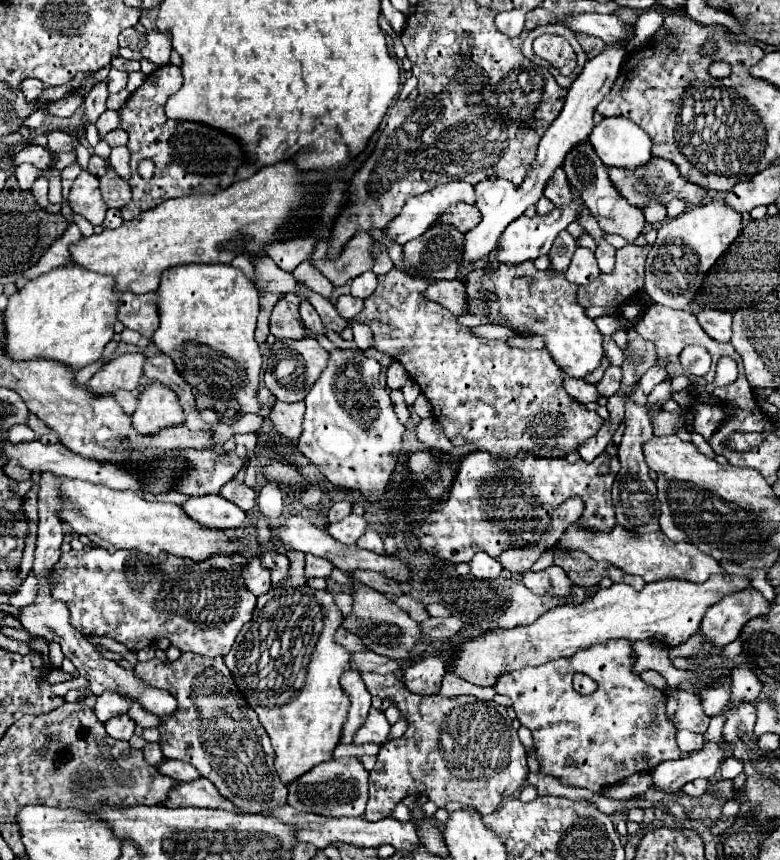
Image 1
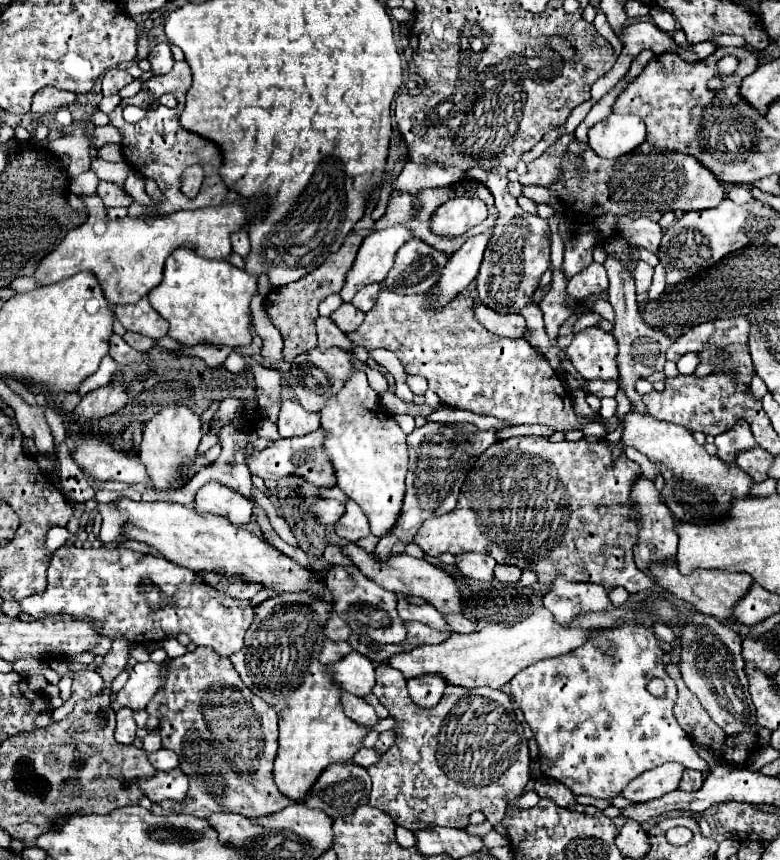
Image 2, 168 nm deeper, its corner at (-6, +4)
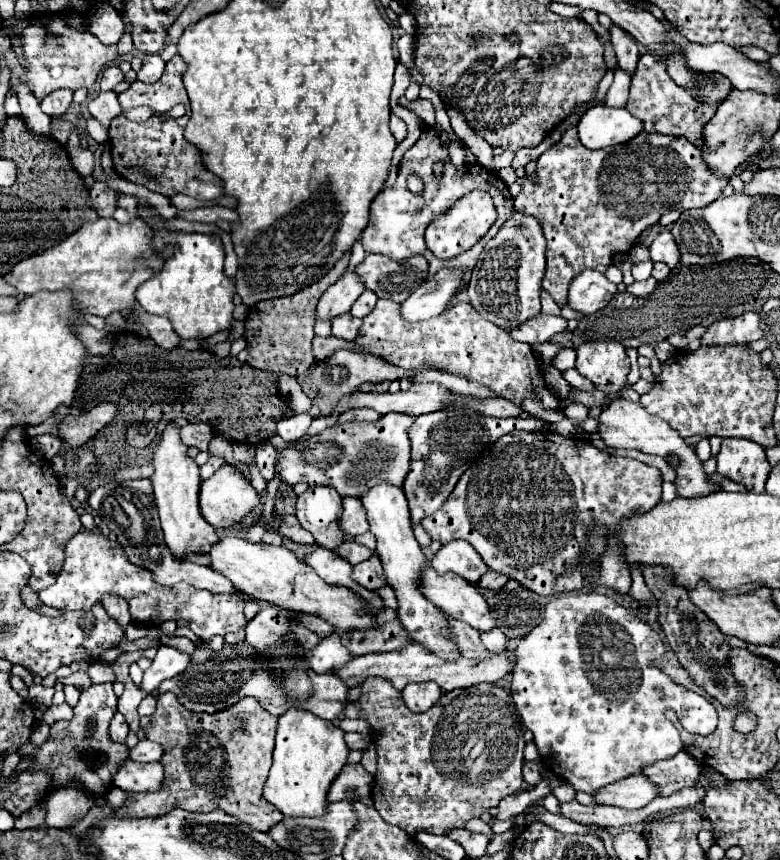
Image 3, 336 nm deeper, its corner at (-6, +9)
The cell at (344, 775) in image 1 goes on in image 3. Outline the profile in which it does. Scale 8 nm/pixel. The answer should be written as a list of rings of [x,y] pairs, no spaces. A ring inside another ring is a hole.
[[[346,764],[328,790],[328,802],[358,800],[362,796],[368,796],[372,782],[372,774],[368,774],[362,764]]]

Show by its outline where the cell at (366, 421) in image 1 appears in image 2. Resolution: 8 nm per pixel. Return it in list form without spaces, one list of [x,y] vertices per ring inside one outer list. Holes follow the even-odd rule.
[[[354,371],[346,385],[328,399],[320,419],[320,427],[328,431],[324,453],[336,469],[338,487],[360,505],[368,517],[372,535],[388,535],[396,525],[404,499],[404,477],[408,465],[406,435],[392,417],[382,413],[380,397],[368,385],[364,371]]]

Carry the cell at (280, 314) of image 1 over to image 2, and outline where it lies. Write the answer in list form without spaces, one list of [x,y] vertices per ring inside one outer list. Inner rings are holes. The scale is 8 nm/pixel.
[[[350,233],[340,247],[338,253],[332,253],[318,269],[308,273],[304,279],[290,283],[288,287],[278,287],[276,291],[270,291],[264,297],[264,311],[270,317],[272,325],[282,333],[284,337],[284,359],[288,363],[294,363],[296,355],[310,351],[316,347],[316,317],[318,317],[318,305],[332,293],[338,293],[346,281],[346,271],[352,267],[358,247],[362,243],[360,235]]]

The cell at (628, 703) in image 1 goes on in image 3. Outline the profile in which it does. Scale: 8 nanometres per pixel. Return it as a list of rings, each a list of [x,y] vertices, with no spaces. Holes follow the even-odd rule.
[[[562,592],[546,604],[544,614],[544,620],[524,636],[516,648],[516,670],[510,694],[522,722],[534,732],[534,744],[546,768],[576,790],[596,794],[600,788],[632,776],[644,766],[676,756],[682,750],[682,740],[678,728],[666,718],[668,708],[678,714],[678,720],[688,732],[700,736],[714,732],[718,714],[712,702],[676,684],[654,666],[654,662],[664,656],[664,642],[660,634],[630,608],[624,608],[600,592]]]

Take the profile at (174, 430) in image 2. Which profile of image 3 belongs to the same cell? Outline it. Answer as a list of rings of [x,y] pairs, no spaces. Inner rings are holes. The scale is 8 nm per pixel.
[[[168,422],[164,432],[160,434],[160,442],[154,446],[154,454],[150,464],[154,466],[154,474],[150,476],[156,508],[162,522],[164,540],[174,556],[184,556],[188,552],[208,552],[208,546],[218,540],[216,530],[202,518],[198,510],[198,464],[188,456],[188,446],[180,438],[180,428],[174,422]]]

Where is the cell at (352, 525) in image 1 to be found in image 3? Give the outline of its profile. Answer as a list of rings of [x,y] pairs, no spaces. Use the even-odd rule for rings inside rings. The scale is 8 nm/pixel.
[[[354,496],[344,498],[340,528],[346,536],[352,536],[352,538],[368,532],[368,520],[366,520],[366,514],[364,514],[364,506],[360,506],[358,498],[354,498]]]

